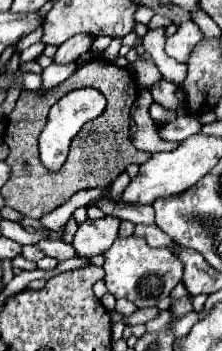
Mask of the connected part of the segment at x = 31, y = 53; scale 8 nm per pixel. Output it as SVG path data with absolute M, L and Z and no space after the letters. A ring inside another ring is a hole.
M36 41L34 45L30 45L28 49L24 49L22 51L22 57L20 57L20 63L24 63L24 61L30 61L30 59L36 59L38 55L42 55L42 51L44 51L44 43L42 41Z

